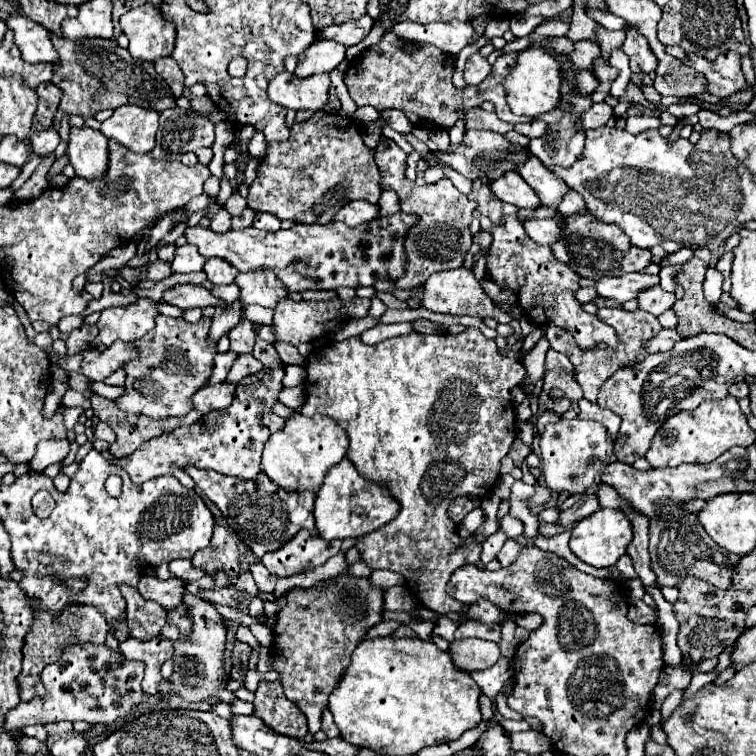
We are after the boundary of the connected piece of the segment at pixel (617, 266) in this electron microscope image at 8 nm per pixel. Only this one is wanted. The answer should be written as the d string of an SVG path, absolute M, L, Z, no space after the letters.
M590 211L564 217L560 239L554 245L550 245L554 257L560 263L566 263L568 267L572 267L576 273L580 273L580 277L600 279L610 275L624 275L630 271L642 271L646 265L652 263L652 253L648 249L638 249L638 247L632 247L630 243L626 249L618 249L618 247L622 245L618 245L616 231L612 231L612 227L606 227L602 221L594 219Z

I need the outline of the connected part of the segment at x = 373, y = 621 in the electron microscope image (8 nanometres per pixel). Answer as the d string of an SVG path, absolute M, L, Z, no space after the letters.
M340 575L322 589L292 589L286 595L286 605L276 613L272 631L272 669L280 673L284 695L306 715L310 733L320 731L322 711L352 661L352 649L368 629L382 621L382 615L384 591L372 585L370 577Z

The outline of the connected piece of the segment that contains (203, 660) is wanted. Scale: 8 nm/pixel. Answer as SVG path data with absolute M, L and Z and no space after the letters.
M184 593L182 603L188 605L188 617L192 619L192 633L188 637L178 637L174 641L174 673L170 679L162 679L158 685L160 695L180 695L188 703L202 703L202 701L220 701L220 703L234 703L234 693L226 691L226 683L230 675L224 669L224 643L226 643L226 629L220 625L220 613L204 599Z

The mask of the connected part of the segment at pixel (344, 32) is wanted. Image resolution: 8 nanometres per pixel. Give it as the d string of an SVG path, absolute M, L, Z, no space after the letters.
M362 15L360 19L352 19L342 25L330 25L324 31L320 31L316 37L318 39L332 39L332 41L344 43L346 47L352 47L352 45L360 43L370 33L372 25L374 25L374 19L370 15Z

